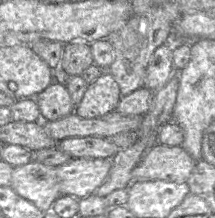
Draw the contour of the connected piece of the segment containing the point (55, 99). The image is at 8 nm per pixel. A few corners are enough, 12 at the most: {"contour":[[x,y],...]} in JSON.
{"contour":[[52,82],[36,97],[43,121],[75,111],[67,88]]}

